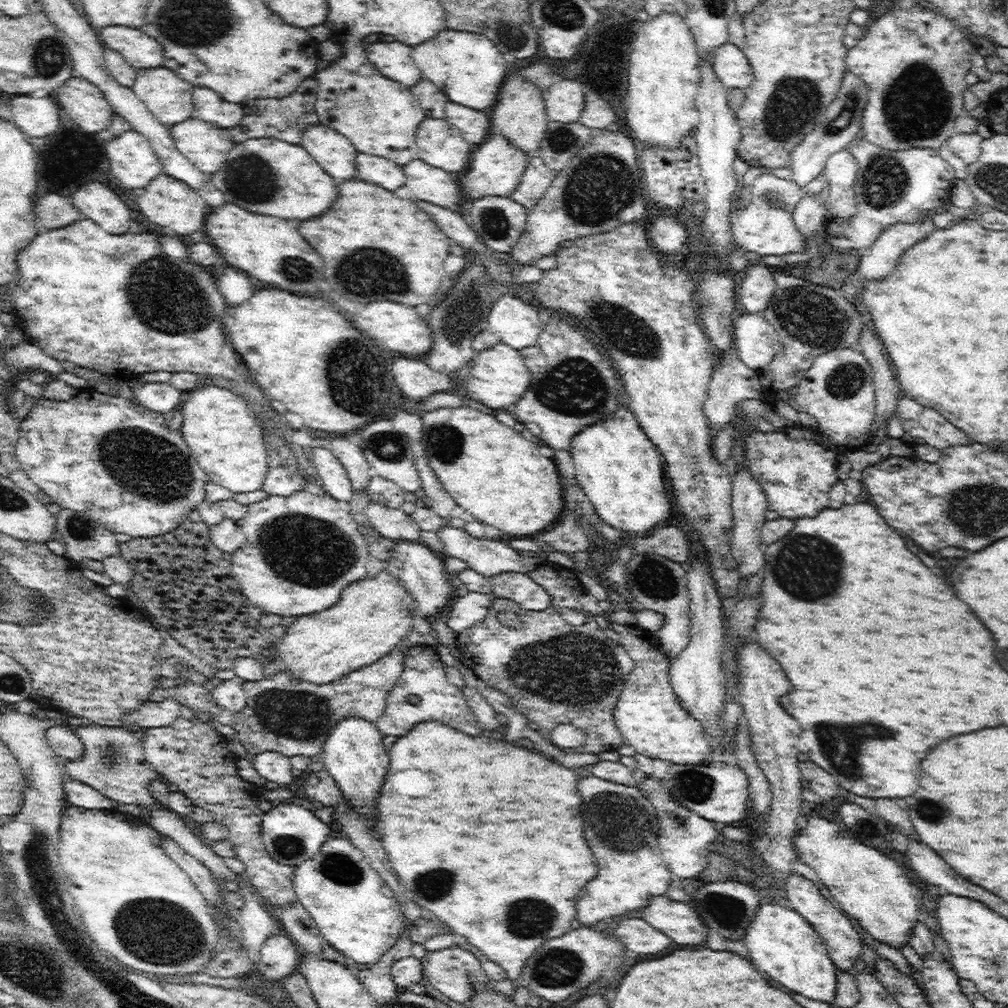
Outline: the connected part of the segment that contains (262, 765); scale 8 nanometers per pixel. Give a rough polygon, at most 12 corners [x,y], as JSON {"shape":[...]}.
{"shape":[[276,751],[257,754],[254,769],[267,781],[292,781],[290,757]]}

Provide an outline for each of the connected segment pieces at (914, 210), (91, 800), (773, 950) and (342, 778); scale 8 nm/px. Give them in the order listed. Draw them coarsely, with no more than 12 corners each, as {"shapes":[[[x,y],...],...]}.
{"shapes":[[[862,136],[857,209],[829,219],[837,251],[949,208],[955,173],[936,149],[886,150]],[[66,781],[68,803],[88,810],[111,810],[116,802],[83,782]],[[761,903],[746,946],[762,976],[833,1003],[837,967],[795,910]],[[375,723],[335,724],[320,756],[345,802],[374,822],[388,772]]]}

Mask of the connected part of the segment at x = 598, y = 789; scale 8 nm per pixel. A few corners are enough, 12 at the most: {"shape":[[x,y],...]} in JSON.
{"shape":[[578,782],[600,870],[578,898],[594,926],[664,895],[659,822],[636,786]]}

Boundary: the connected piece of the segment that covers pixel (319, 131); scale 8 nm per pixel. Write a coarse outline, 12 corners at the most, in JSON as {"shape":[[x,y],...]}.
{"shape":[[320,122],[301,145],[332,178],[350,180],[358,150]]}

